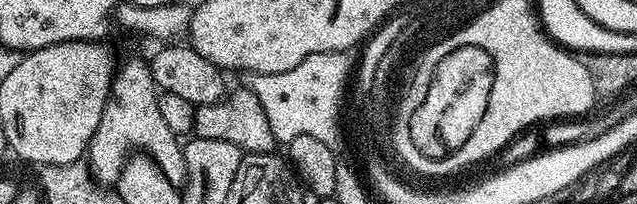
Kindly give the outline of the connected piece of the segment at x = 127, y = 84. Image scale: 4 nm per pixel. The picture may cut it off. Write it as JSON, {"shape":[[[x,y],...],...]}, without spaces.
{"shape":[[[130,58],[123,66],[121,63],[117,67],[110,98],[104,108],[102,125],[96,128],[88,151],[88,165],[99,183],[117,183],[127,158],[135,152],[141,152],[153,160],[173,186],[181,187],[185,183],[183,143],[174,139],[174,130],[166,123],[158,98],[160,99],[160,91],[155,86],[152,72],[145,61]]]}

